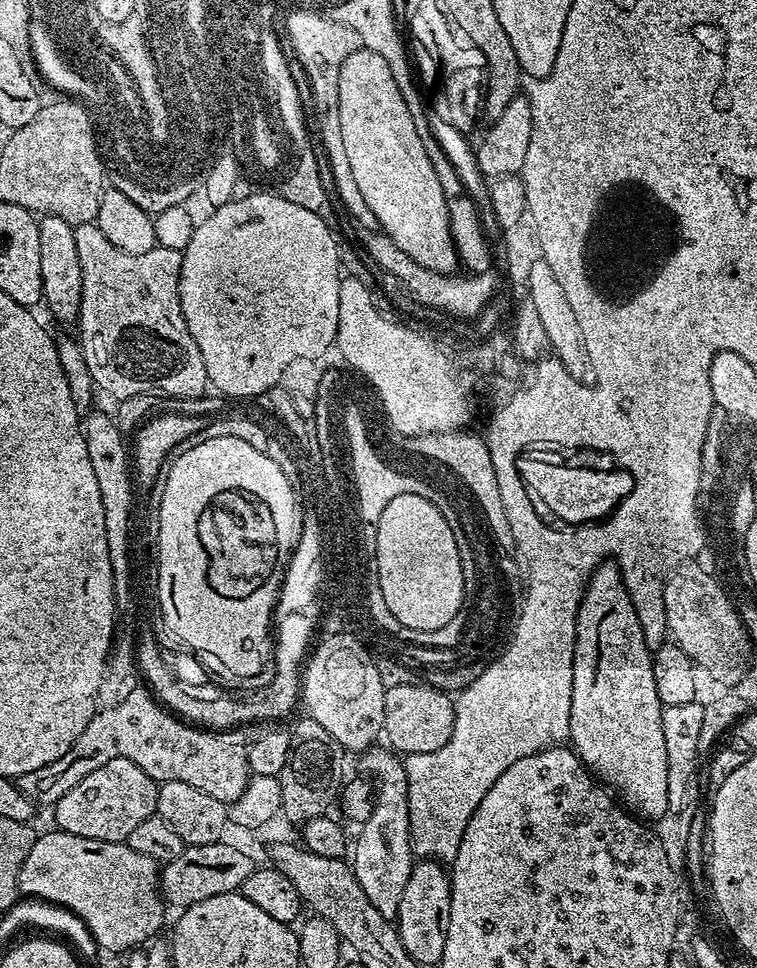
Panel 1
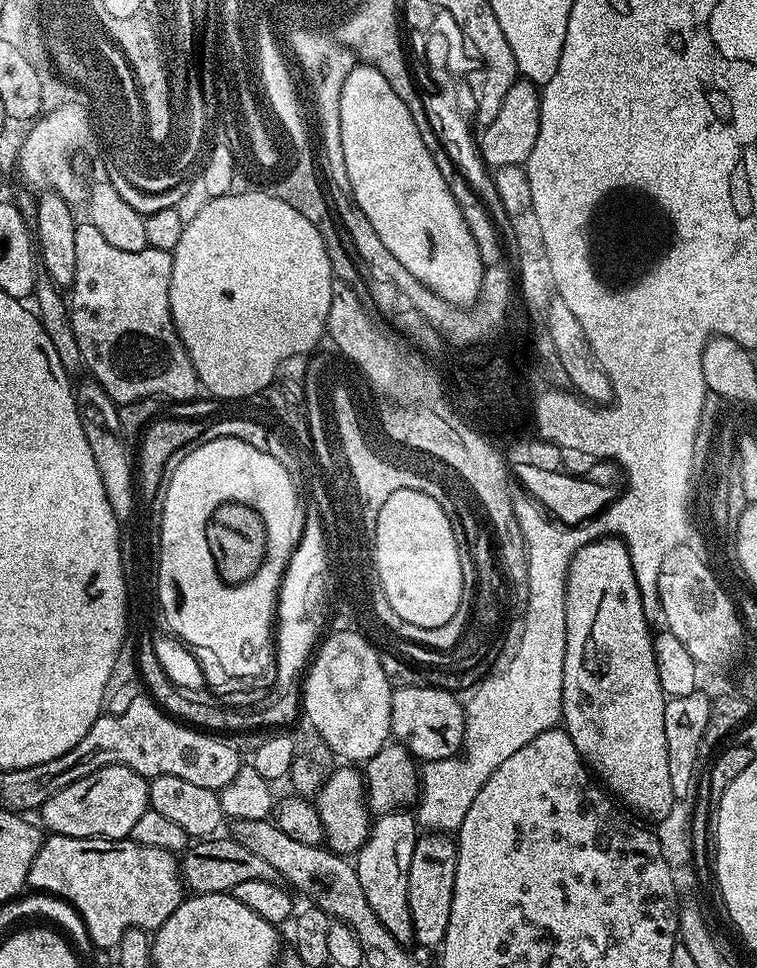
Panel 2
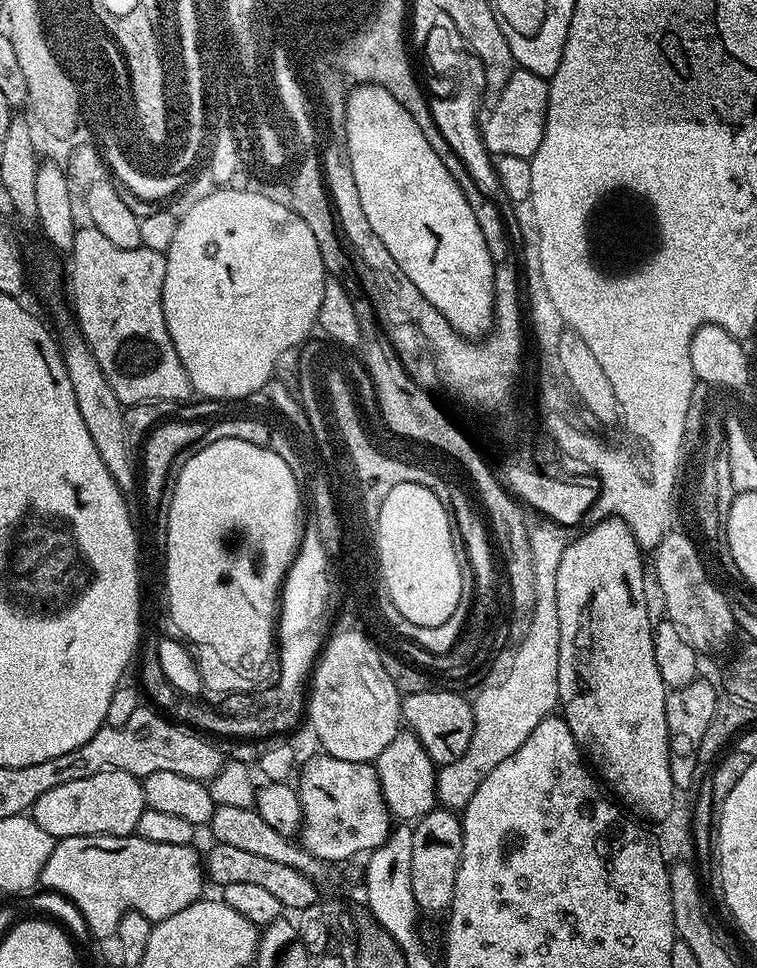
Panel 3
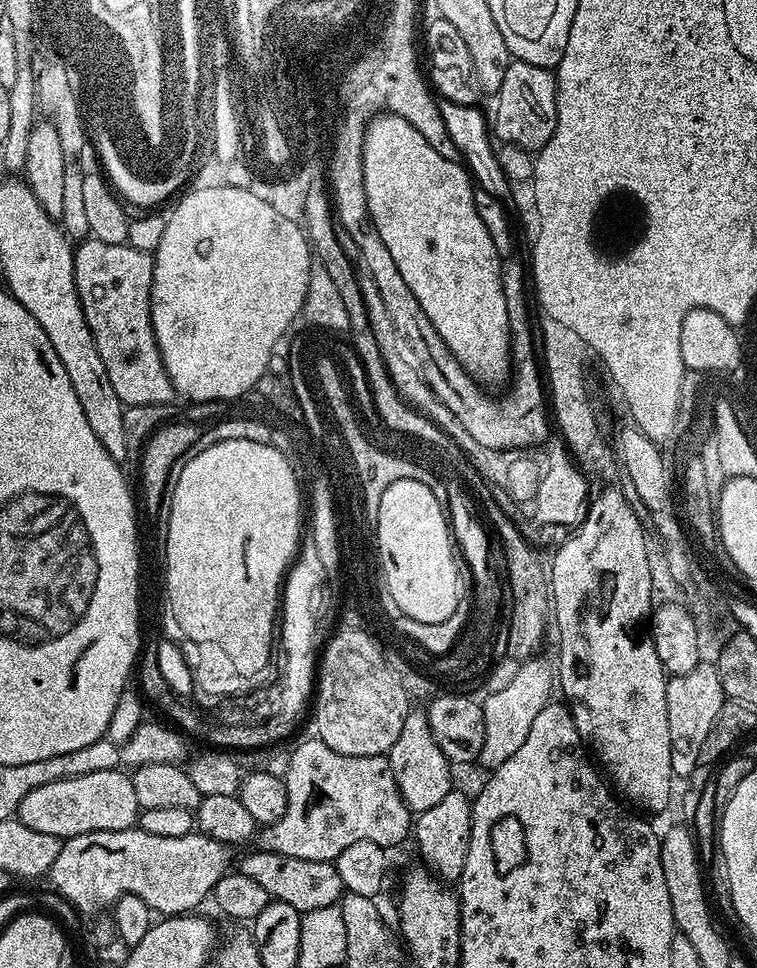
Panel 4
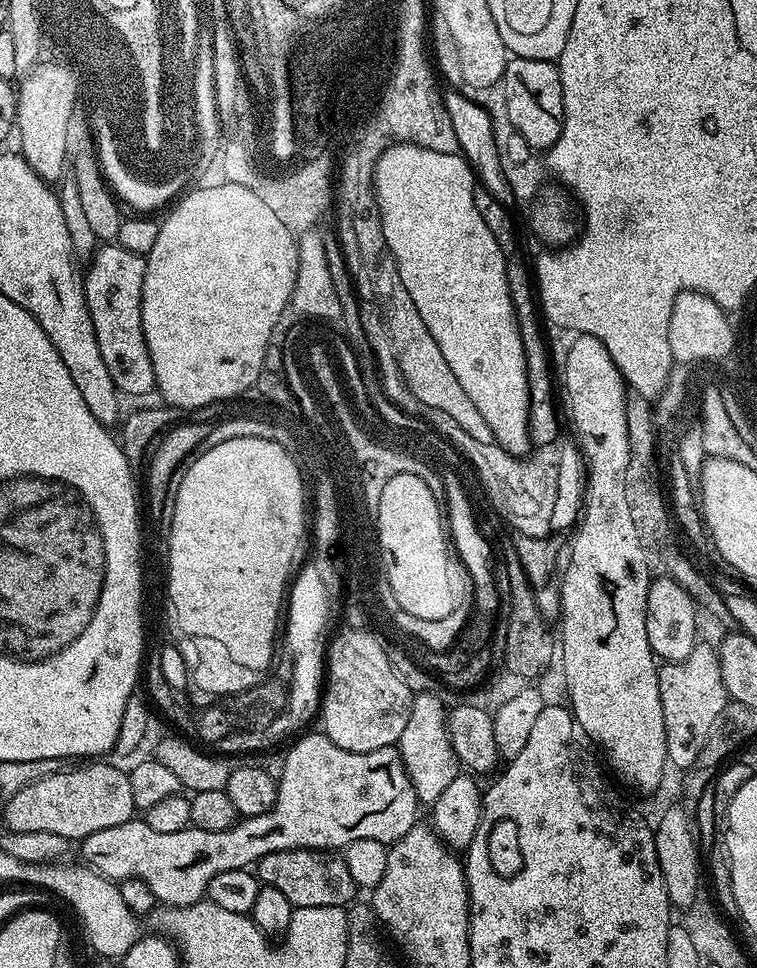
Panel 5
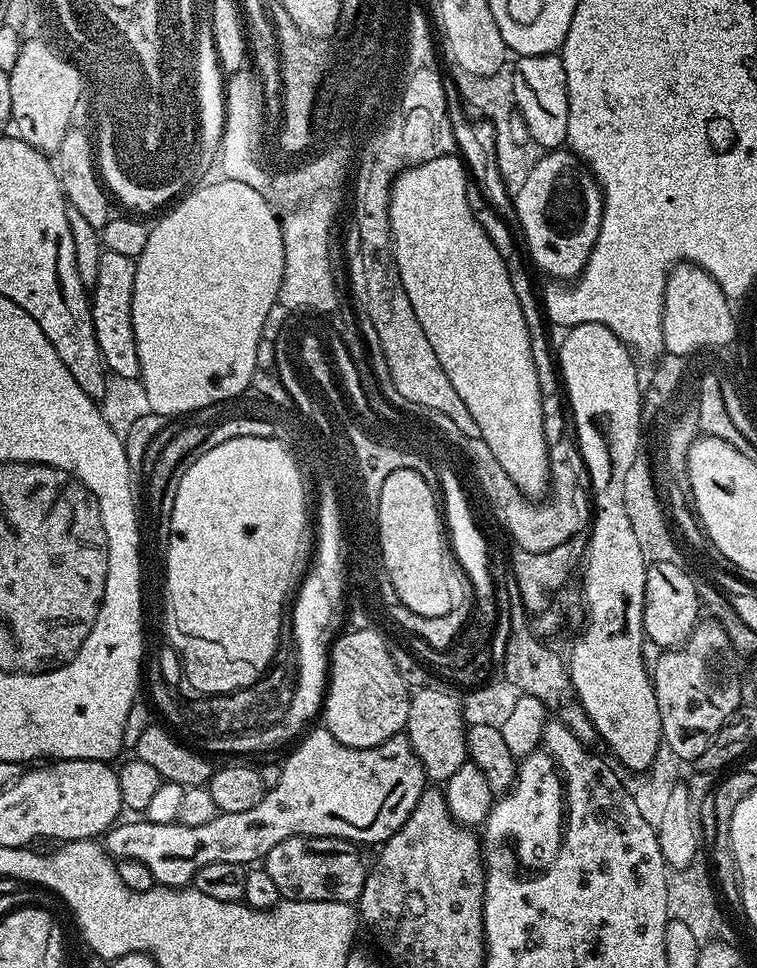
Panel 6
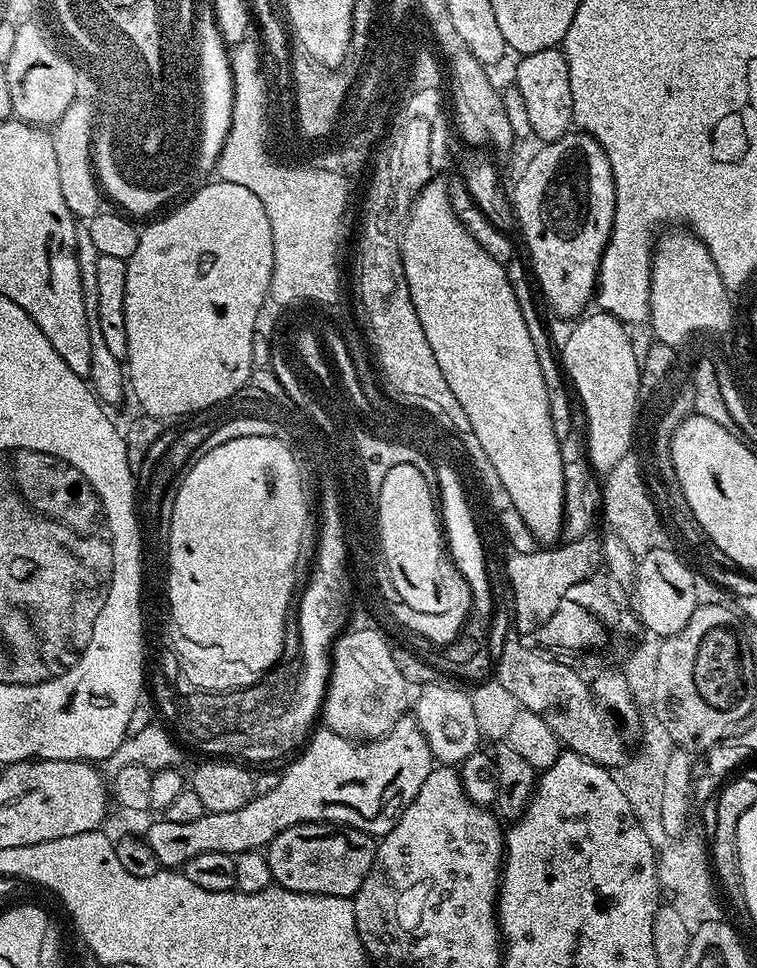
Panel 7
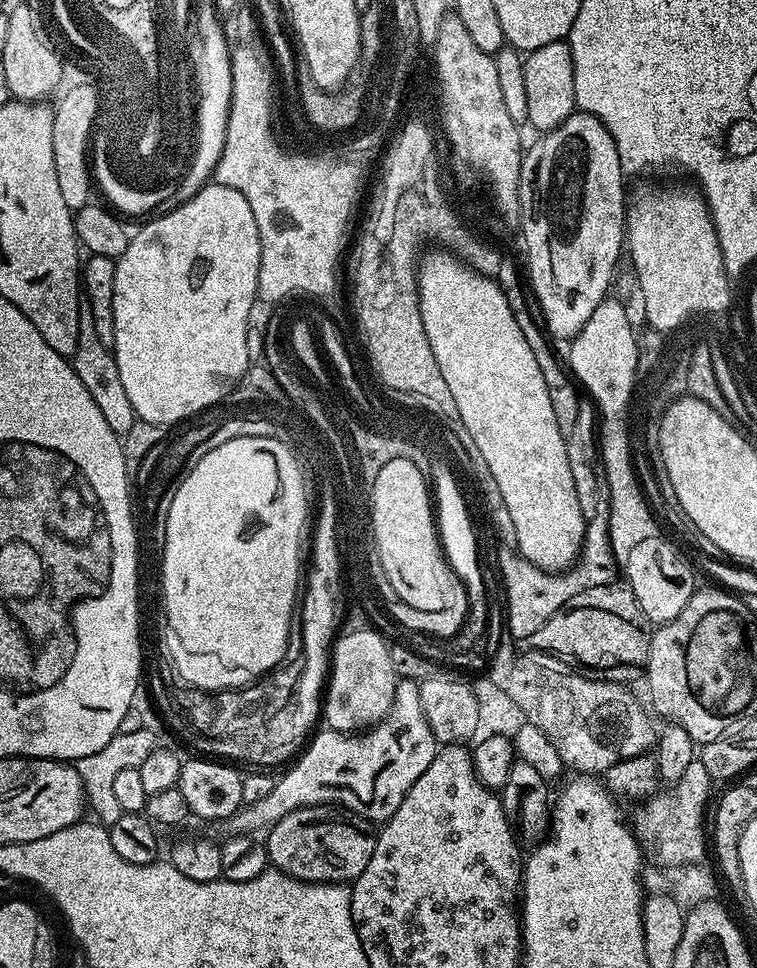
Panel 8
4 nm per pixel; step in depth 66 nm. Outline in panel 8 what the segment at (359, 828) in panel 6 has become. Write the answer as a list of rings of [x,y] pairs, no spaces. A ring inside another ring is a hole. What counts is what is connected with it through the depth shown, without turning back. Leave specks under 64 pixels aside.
[[[405,678],[397,683],[392,708],[380,723],[359,734],[323,731],[317,731],[307,741],[306,747],[287,769],[289,772],[277,779],[267,798],[241,807],[226,821],[229,833],[256,834],[259,828],[267,830],[299,808],[336,804],[361,816],[356,817],[361,821],[373,820],[376,826],[383,825],[394,810],[402,806],[402,798],[406,798],[410,786],[422,778],[422,770],[430,766],[438,751],[438,741],[422,706],[420,685]]]

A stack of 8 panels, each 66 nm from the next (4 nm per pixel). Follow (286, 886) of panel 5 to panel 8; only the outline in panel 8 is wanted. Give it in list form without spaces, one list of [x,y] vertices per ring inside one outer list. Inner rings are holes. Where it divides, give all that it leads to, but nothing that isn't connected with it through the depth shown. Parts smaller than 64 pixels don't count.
[[[299,808],[282,818],[266,832],[268,859],[271,867],[295,880],[311,884],[342,884],[355,882],[366,870],[370,858],[374,858],[375,835],[363,832],[361,825],[347,824],[344,820],[332,820],[333,809]]]

